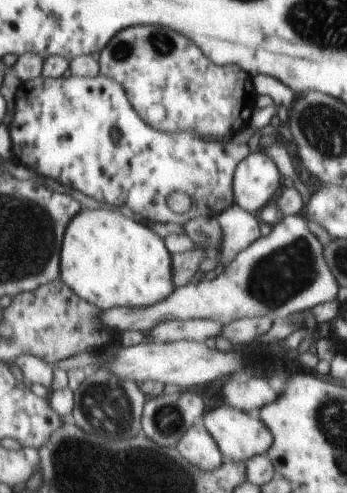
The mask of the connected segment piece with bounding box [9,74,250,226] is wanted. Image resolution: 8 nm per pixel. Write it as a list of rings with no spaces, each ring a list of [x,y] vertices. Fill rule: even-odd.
[[[71,75],[69,78],[50,78],[39,76],[38,78],[21,81],[17,88],[14,102],[14,116],[13,120],[9,123],[10,136],[12,139],[13,153],[18,162],[29,169],[32,169],[40,177],[49,180],[57,181],[62,185],[69,185],[73,189],[83,193],[83,195],[95,199],[101,204],[109,204],[109,206],[117,206],[123,208],[126,206],[128,209],[155,222],[173,222],[178,225],[185,225],[189,220],[196,217],[206,215],[219,215],[231,206],[235,205],[234,202],[234,175],[238,167],[243,163],[245,158],[250,156],[249,146],[237,145],[233,140],[227,139],[223,141],[213,141],[210,139],[203,139],[198,135],[189,132],[179,132],[179,134],[165,134],[159,132],[155,128],[151,128],[150,124],[145,124],[145,120],[141,115],[137,114],[137,110],[131,106],[130,98],[126,92],[126,88],[121,83],[113,78],[108,78],[106,75],[98,75],[97,77],[81,77]],[[175,192],[186,194],[191,199],[190,209],[182,214],[177,214],[175,210],[171,210],[171,206],[167,204],[167,198]]]

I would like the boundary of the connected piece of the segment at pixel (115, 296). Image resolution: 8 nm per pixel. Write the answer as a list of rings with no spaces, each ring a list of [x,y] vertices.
[[[111,208],[83,210],[73,218],[68,227],[62,256],[62,280],[80,297],[101,310],[115,308],[145,309],[162,304],[177,290],[174,280],[174,256],[167,250],[165,240],[157,236],[146,225],[139,224],[133,218],[127,218],[123,212]]]

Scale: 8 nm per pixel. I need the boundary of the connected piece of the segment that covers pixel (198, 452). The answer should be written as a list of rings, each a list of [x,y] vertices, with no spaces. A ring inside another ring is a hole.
[[[202,419],[182,437],[177,448],[187,461],[205,471],[219,469],[226,461]]]

